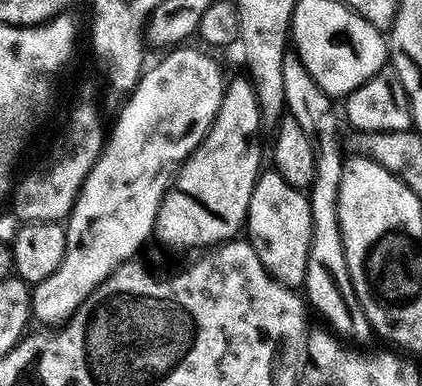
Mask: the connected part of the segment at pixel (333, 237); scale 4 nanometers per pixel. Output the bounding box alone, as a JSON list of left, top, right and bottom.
[280,51,370,338]

